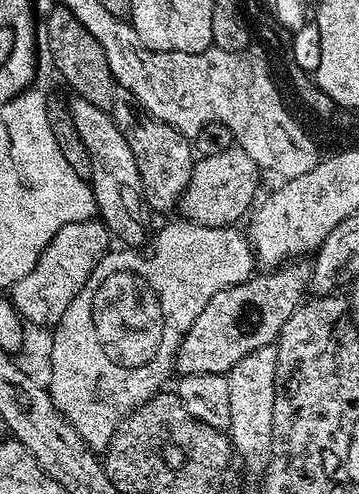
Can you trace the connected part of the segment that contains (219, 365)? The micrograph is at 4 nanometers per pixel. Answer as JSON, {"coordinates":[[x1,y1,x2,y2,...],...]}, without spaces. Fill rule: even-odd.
{"coordinates":[[295,258,273,270,262,270,250,277,249,280,240,282,236,286,228,286,220,290,208,301,208,306,200,310,200,318,192,322,188,334,182,337,178,353,174,359,174,372,179,377,204,374,225,374,240,362,240,358,248,358,252,350,271,347,282,333,284,322,292,318,295,310,302,305,308,292,310,282,311,261,306,258]]}

